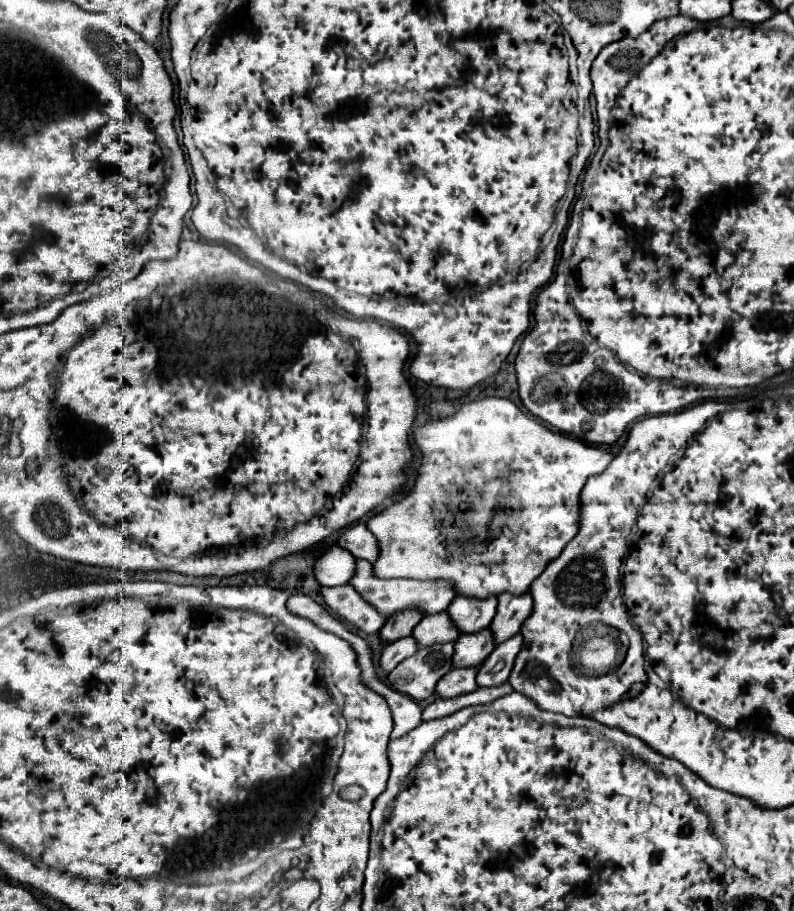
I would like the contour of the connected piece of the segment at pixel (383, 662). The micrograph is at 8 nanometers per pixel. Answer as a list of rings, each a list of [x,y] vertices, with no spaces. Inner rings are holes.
[[[404,637],[404,639],[398,639],[396,643],[390,643],[384,647],[382,655],[380,655],[380,667],[384,671],[392,671],[400,661],[404,661],[406,657],[414,655],[416,653],[416,641],[412,637]]]

